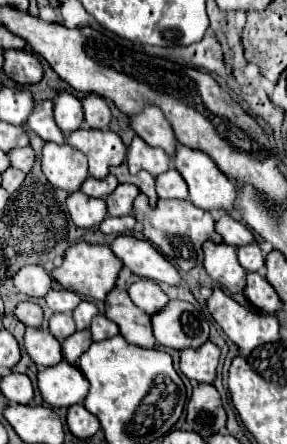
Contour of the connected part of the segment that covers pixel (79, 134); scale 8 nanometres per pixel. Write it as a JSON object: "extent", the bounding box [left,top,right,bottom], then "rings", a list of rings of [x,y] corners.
{"extent":[66,128,126,178],"rings":[[[80,128],[74,130],[66,142],[78,148],[88,158],[88,172],[94,178],[104,178],[112,166],[120,166],[126,156],[126,146],[120,136],[110,130]]]}

